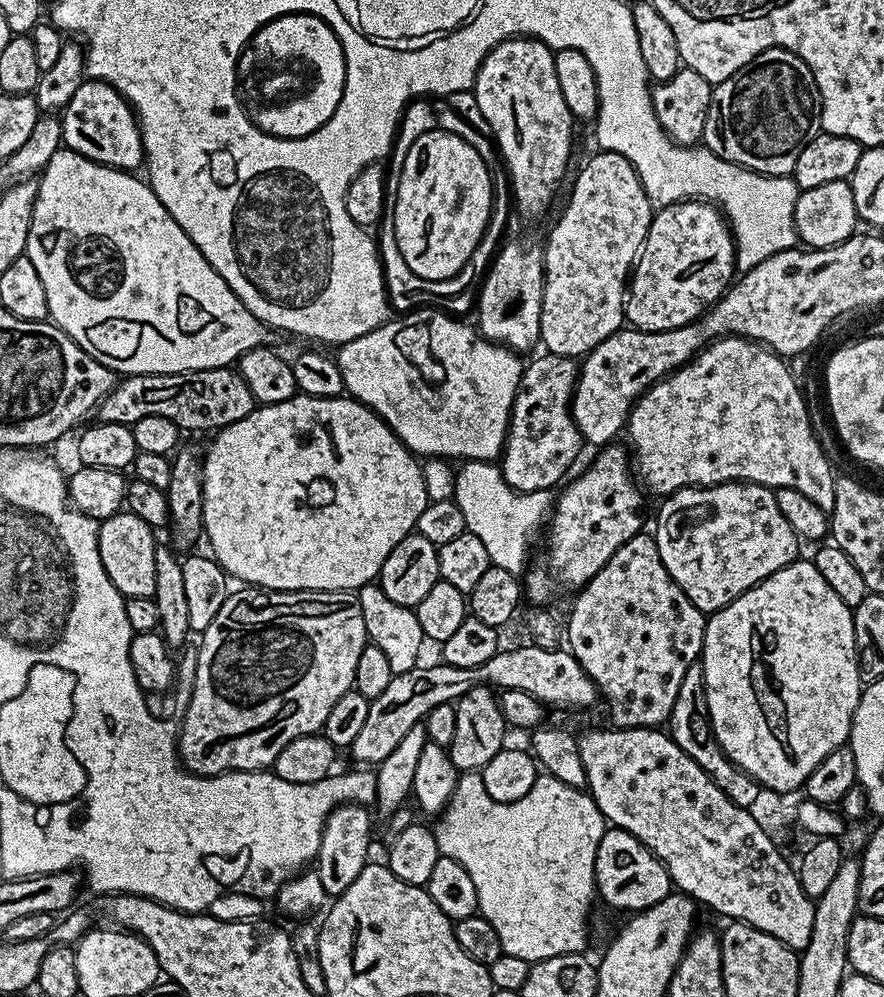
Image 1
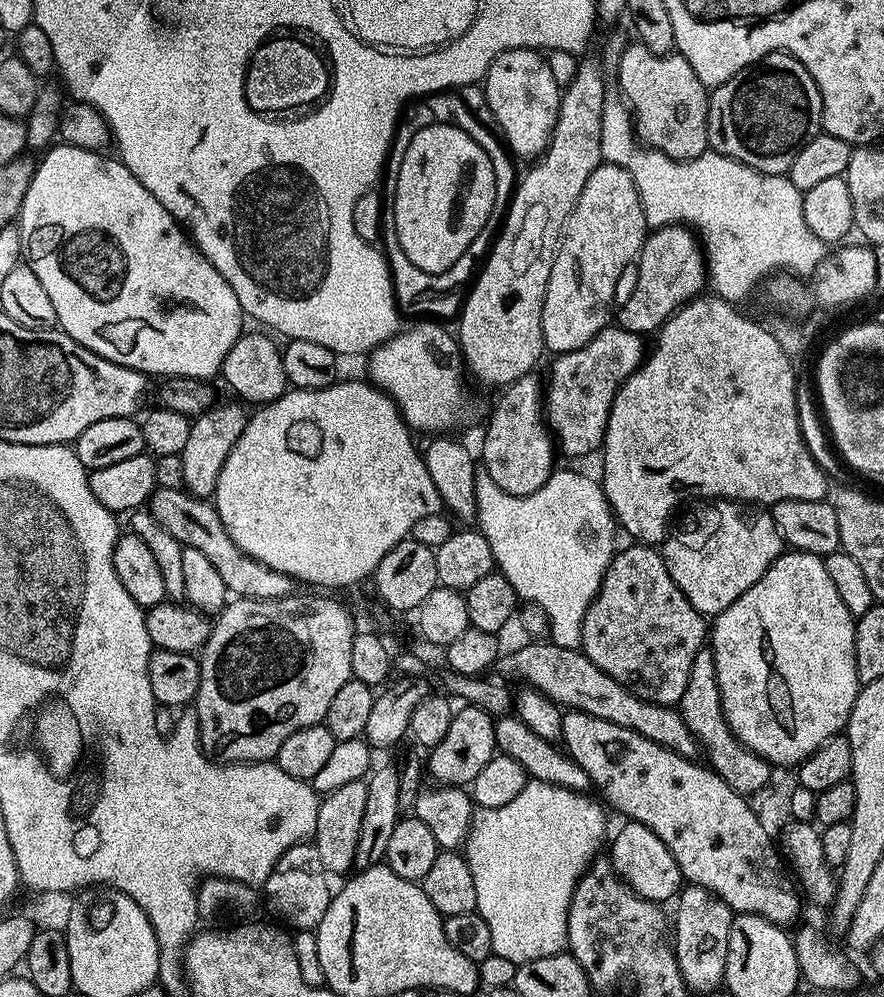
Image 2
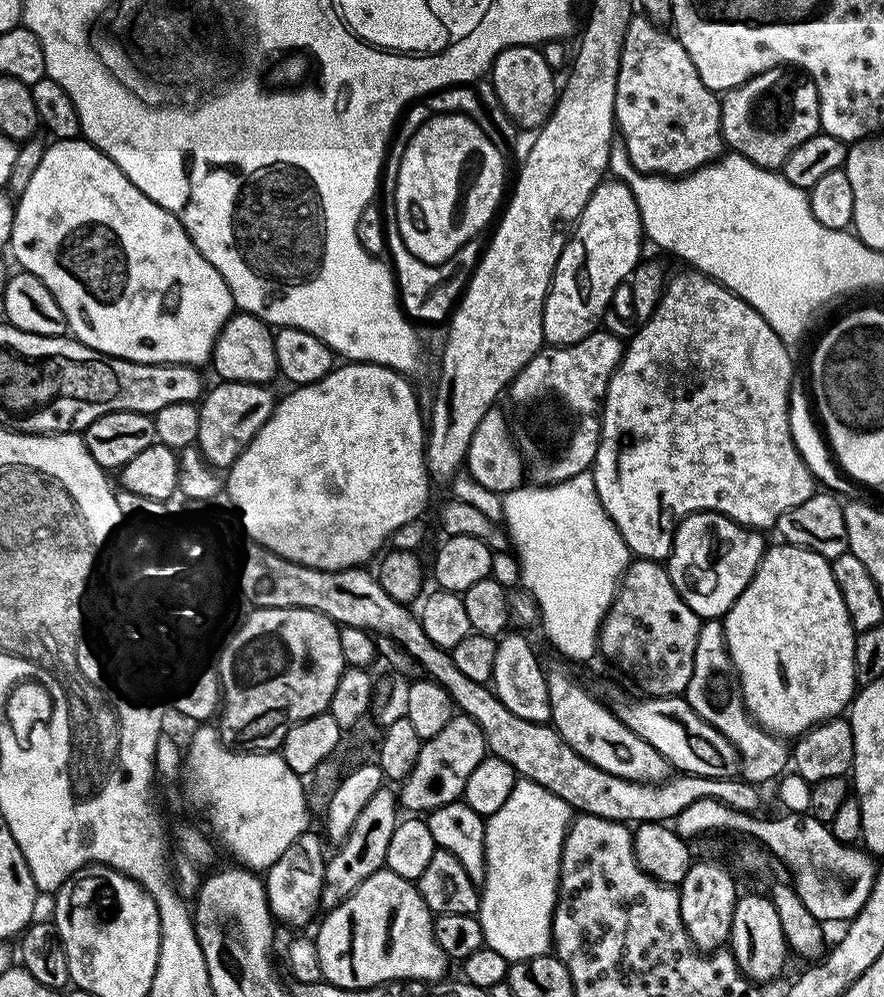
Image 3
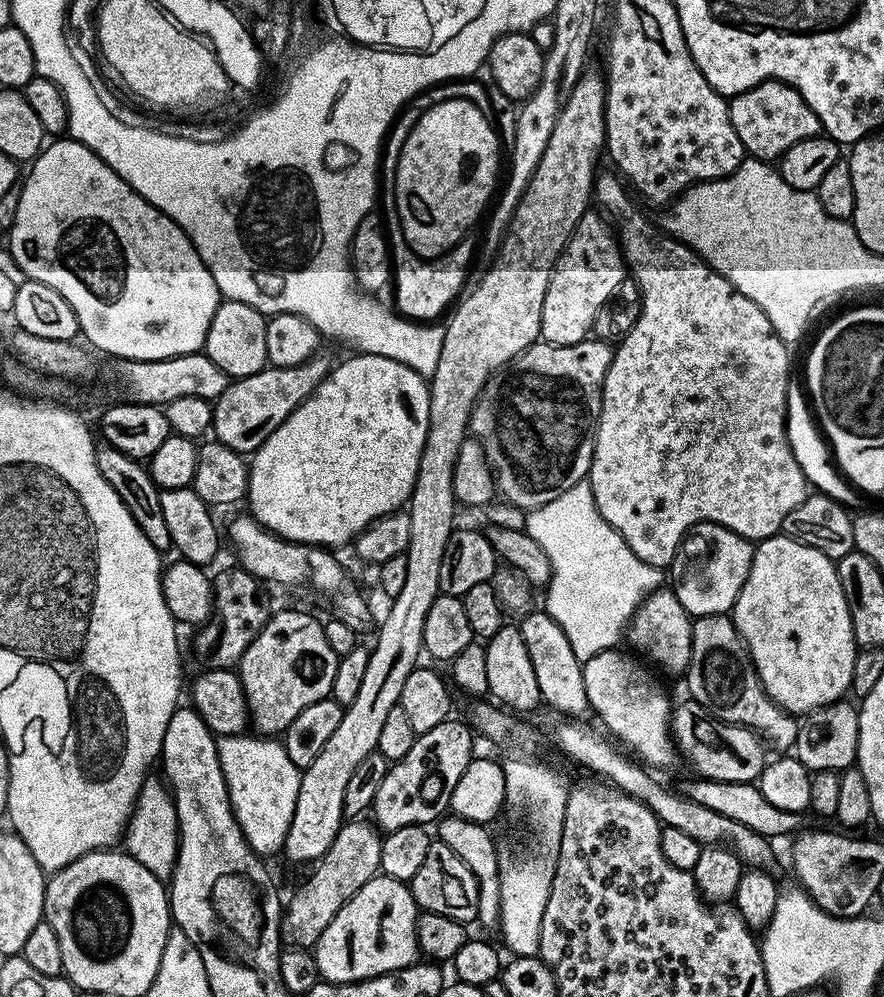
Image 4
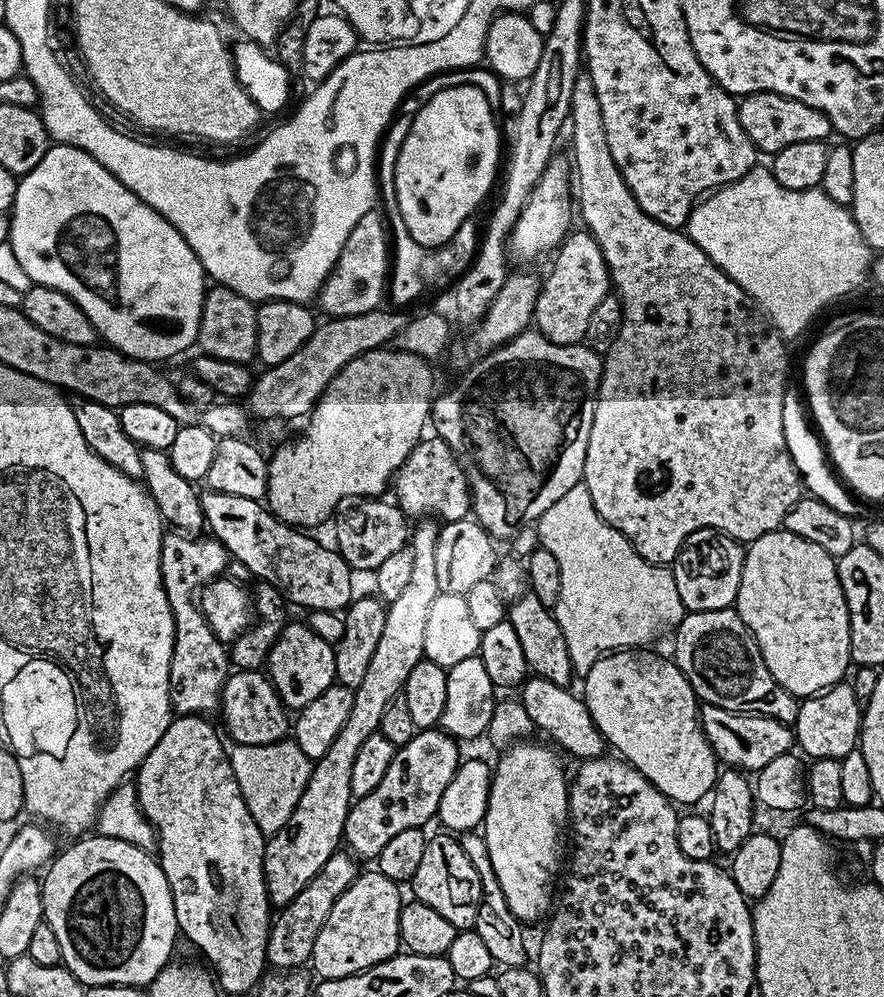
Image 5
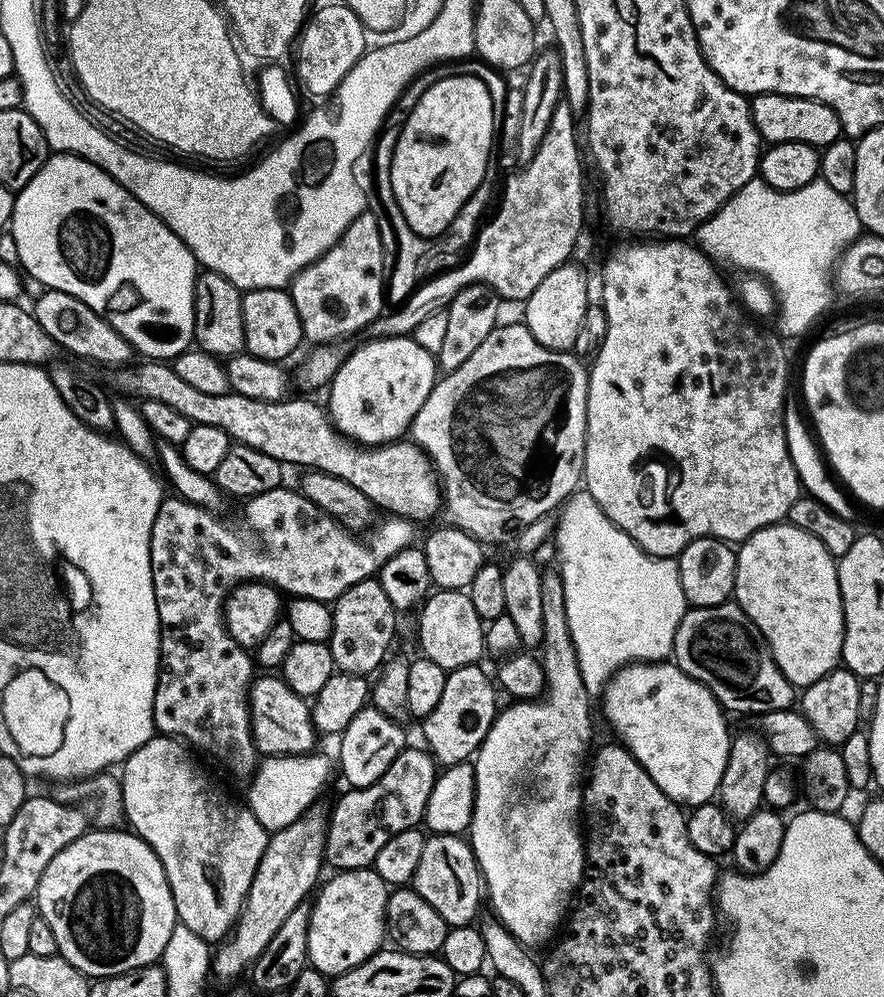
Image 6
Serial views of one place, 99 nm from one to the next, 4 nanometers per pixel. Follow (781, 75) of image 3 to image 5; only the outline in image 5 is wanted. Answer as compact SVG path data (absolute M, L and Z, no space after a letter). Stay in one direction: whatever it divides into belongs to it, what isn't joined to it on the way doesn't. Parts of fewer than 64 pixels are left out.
M753 92L751 96L743 97L738 104L738 118L742 122L742 130L746 130L750 142L754 142L754 146L761 153L775 154L786 146L794 146L794 142L827 141L833 135L832 123L828 121L826 113L806 106L806 102L779 96L777 92Z

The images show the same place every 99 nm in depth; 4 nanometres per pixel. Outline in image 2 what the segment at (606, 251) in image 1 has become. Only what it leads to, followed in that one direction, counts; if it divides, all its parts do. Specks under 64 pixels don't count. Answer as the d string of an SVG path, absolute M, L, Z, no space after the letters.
M607 162L599 164L594 174L586 178L586 186L582 186L582 194L568 218L568 223L564 225L554 266L550 270L542 306L542 338L549 353L578 350L586 346L586 342L590 342L590 338L597 336L602 329L609 327L608 315L612 312L612 299L616 296L620 275L627 270L628 263L630 268L639 257L648 231L649 226L644 220L642 202L634 186L634 178L630 178L630 174L622 166Z

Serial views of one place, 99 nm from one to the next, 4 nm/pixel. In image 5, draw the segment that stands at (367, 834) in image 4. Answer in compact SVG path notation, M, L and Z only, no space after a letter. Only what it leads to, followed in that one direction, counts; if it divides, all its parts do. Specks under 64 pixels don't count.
M338 850L330 858L326 858L326 866L294 894L290 903L283 905L280 912L275 913L268 929L268 941L266 942L267 967L272 970L287 970L289 968L302 968L311 961L314 954L314 942L318 942L318 934L330 918L330 910L334 910L334 902L346 894L346 890L352 885L358 875L357 857L347 851Z

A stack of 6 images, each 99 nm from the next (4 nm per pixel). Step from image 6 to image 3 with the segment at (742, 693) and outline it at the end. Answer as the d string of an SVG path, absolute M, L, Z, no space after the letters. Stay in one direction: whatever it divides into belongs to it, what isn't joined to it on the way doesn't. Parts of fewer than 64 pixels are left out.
M708 618L700 625L698 646L694 646L694 670L690 674L688 688L682 695L698 718L710 722L710 726L714 726L714 730L718 730L718 734L722 734L722 738L726 738L726 742L738 750L743 779L757 786L765 786L771 780L771 784L779 781L789 771L789 741L767 732L753 720L748 707L744 705L740 678L728 653L724 626L719 619Z

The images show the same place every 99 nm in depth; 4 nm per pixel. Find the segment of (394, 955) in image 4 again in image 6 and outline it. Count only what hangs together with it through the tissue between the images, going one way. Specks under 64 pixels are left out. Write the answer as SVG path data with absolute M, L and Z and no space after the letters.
M372 866L355 868L349 872L340 870L326 880L315 893L316 901L314 896L310 904L308 964L324 973L325 977L335 978L381 951L383 944L380 943L386 940L384 915L390 885Z

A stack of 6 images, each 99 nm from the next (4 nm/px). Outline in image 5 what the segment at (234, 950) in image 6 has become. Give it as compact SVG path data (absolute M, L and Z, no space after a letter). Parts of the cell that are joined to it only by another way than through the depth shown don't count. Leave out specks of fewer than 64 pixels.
M420 518L415 521L410 532L410 547L414 554L414 563L410 579L386 608L386 626L382 626L382 638L378 638L378 646L374 650L374 658L370 658L370 667L366 670L366 678L354 689L354 706L350 706L350 718L346 718L346 726L338 730L338 738L330 742L330 750L322 754L320 760L315 761L312 773L302 790L302 798L298 798L298 806L286 818L286 822L277 832L267 837L264 845L264 881L268 887L268 899L273 905L283 906L290 903L294 894L326 866L326 858L330 858L341 847L344 839L344 827L346 818L354 803L354 797L350 788L350 776L353 773L354 758L358 750L369 736L379 733L382 716L386 713L387 706L396 696L404 691L406 678L410 678L410 670L418 666L418 662L424 659L424 643L426 642L426 617L430 615L430 605L434 598L441 594L438 586L438 562L434 559L434 550L438 550L438 534L441 525L432 518Z

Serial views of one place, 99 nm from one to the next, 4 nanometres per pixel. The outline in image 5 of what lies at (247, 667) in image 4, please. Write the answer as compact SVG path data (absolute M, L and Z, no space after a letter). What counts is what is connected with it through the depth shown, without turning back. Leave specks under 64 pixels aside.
M285 623L266 661L266 675L276 687L276 693L279 694L285 708L289 710L305 708L307 704L314 702L314 698L318 698L318 694L322 694L322 690L326 690L334 683L335 653L335 647L322 642L322 638L318 638L318 634L314 634L314 630L310 630L307 623Z

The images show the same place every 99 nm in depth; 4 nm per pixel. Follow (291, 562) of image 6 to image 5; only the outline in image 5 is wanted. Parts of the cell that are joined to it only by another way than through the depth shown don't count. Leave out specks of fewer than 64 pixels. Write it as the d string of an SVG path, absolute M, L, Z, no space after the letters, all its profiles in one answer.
M168 530L160 542L160 582L172 611L174 644L168 675L168 702L173 713L204 716L220 707L220 691L230 675L230 658L225 645L212 632L201 615L194 593L209 580L217 579L230 557L217 540Z

